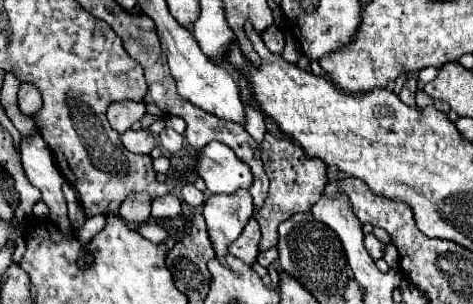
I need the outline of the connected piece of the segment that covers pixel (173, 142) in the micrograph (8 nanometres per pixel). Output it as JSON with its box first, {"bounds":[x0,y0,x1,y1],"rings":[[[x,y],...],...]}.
{"bounds":[159,129,183,153],"rings":[[[163,129],[163,133],[159,135],[161,145],[169,151],[169,153],[177,153],[183,147],[183,135],[175,133],[173,129]]]}

